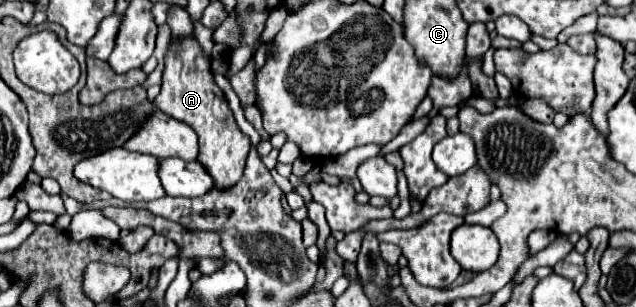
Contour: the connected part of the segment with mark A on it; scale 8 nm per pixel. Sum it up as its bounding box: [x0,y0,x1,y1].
[154,35,250,187]

